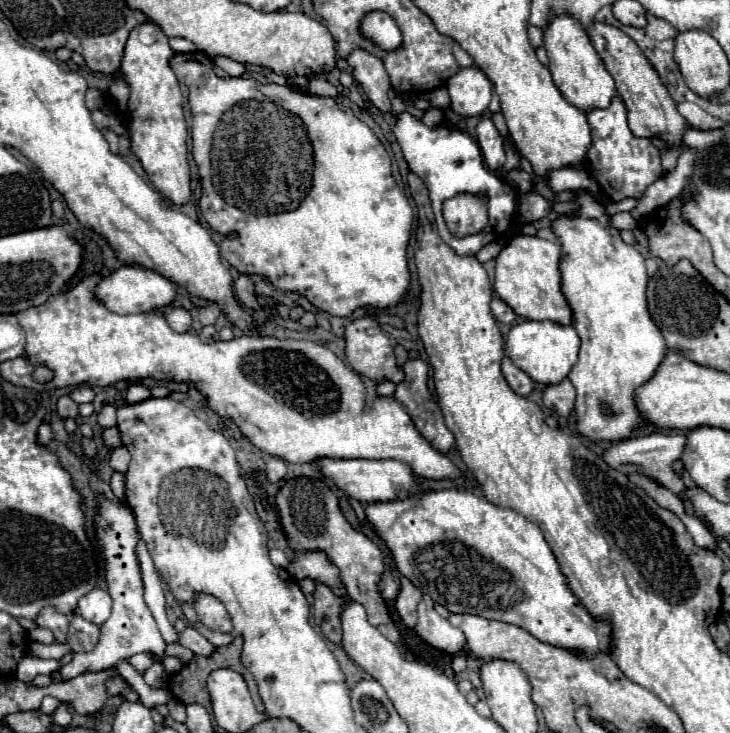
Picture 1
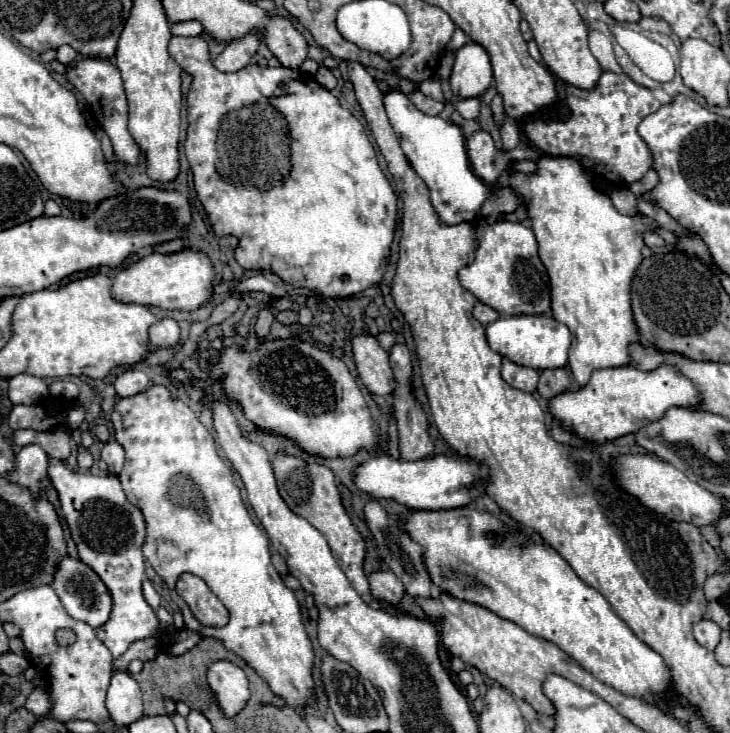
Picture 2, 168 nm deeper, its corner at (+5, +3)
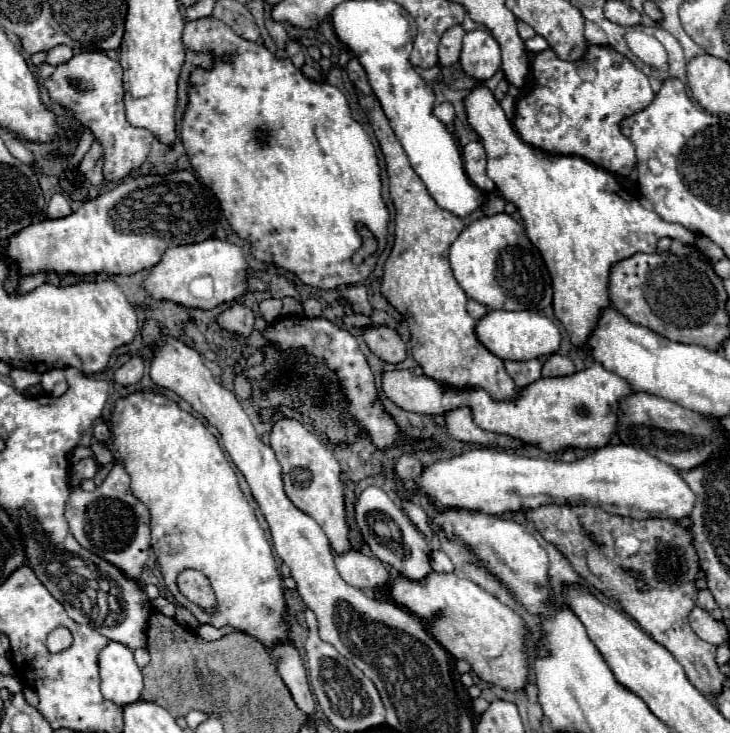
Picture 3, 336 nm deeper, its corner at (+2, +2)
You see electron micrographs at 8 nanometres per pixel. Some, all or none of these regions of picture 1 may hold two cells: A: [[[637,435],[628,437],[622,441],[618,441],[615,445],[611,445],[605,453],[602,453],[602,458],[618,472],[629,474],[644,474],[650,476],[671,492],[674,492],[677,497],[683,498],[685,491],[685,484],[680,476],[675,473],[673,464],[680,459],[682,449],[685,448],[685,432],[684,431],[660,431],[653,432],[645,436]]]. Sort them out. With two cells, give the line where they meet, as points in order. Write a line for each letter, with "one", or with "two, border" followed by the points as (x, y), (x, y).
A: one

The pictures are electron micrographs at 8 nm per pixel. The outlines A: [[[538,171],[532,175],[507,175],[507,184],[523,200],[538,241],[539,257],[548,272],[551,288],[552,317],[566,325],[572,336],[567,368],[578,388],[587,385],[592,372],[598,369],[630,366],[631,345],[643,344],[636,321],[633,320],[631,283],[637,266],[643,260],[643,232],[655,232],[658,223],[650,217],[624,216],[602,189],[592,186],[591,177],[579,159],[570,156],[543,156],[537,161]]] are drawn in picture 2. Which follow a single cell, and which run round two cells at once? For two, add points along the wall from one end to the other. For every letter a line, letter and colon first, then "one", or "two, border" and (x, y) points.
A: one

